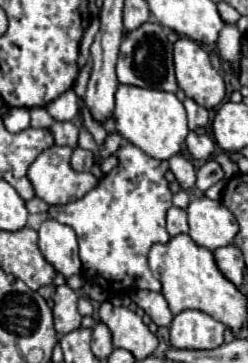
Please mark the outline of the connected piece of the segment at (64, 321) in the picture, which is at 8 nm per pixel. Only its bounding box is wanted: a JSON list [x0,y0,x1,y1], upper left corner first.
[52,285,82,335]

